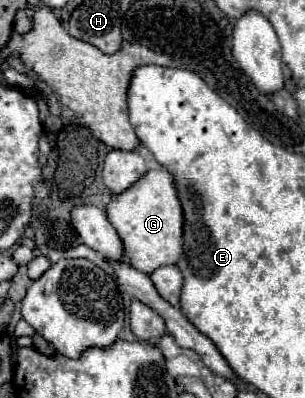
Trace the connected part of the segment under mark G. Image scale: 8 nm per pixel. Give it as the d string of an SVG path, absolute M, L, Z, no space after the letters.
M147 171L125 193L113 195L105 211L123 241L123 251L127 259L137 271L153 273L157 267L175 265L179 261L183 253L183 213L169 171Z

